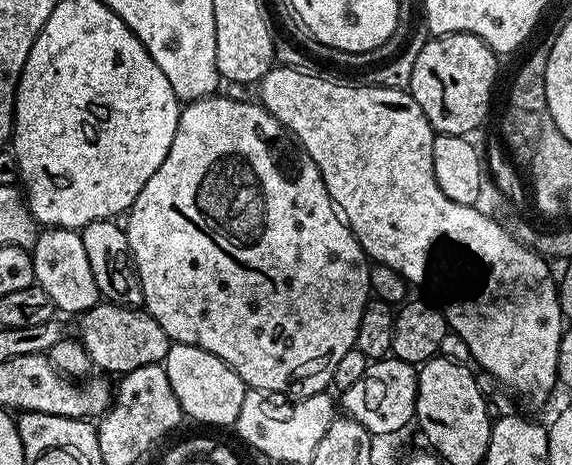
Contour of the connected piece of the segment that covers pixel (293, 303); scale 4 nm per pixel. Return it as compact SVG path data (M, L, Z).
M223 93L215 95L207 95L205 99L193 99L181 110L180 120L178 121L178 129L174 141L170 145L170 153L166 157L166 161L162 161L162 165L158 165L158 169L154 173L154 177L150 177L150 181L146 181L146 185L142 189L142 193L138 193L138 197L132 202L130 210L127 212L126 230L128 233L128 250L132 252L132 261L136 264L136 272L140 278L142 285L142 293L144 294L144 307L149 315L154 317L154 321L158 321L158 325L162 325L162 329L168 334L172 343L185 343L186 345L194 345L206 349L210 353L214 353L214 357L218 357L222 361L226 361L226 365L230 365L230 369L234 369L234 373L238 373L238 377L243 381L245 388L253 391L263 391L272 393L277 391L280 397L303 397L305 395L317 395L319 391L325 390L332 382L332 374L334 368L337 367L338 361L350 350L353 350L358 337L358 321L362 321L362 313L364 306L367 305L372 282L370 281L370 260L368 254L362 249L362 245L356 239L356 235L344 222L337 206L333 203L330 193L326 189L326 185L322 181L322 173L318 169L318 165L314 165L312 158L304 152L304 148L299 146L295 139L288 134L280 122L266 108L263 103L253 101L247 103L244 99L227 99Z

